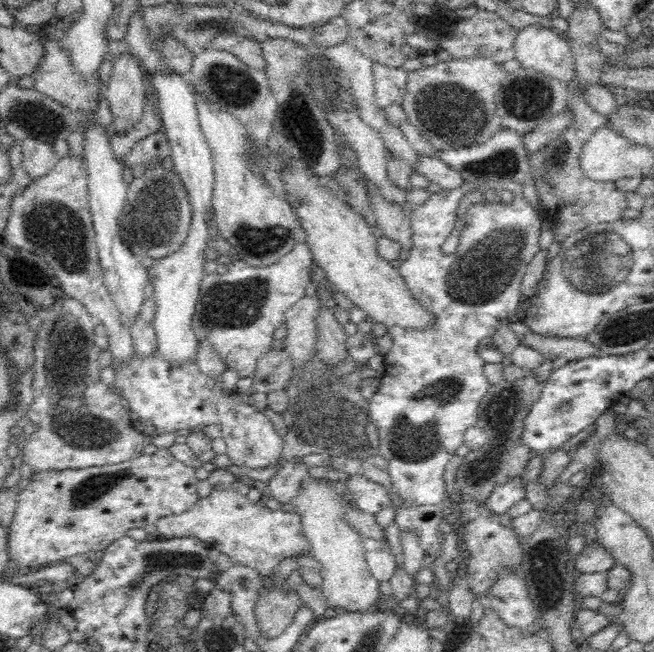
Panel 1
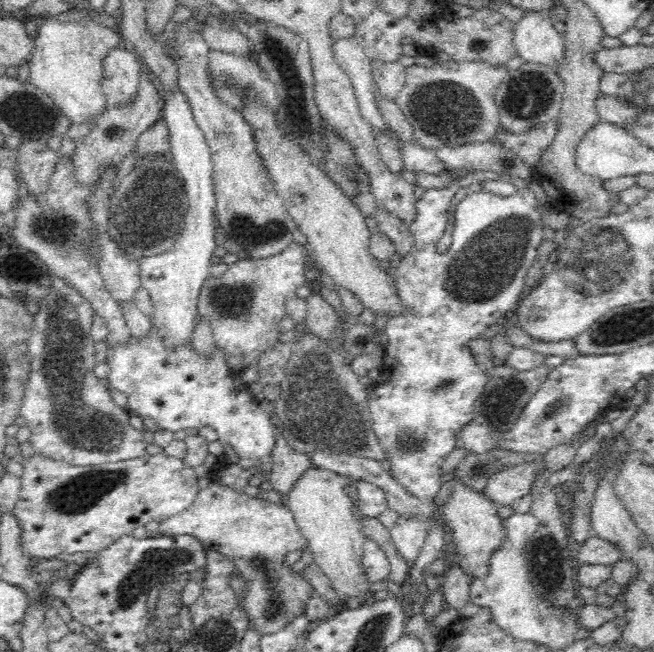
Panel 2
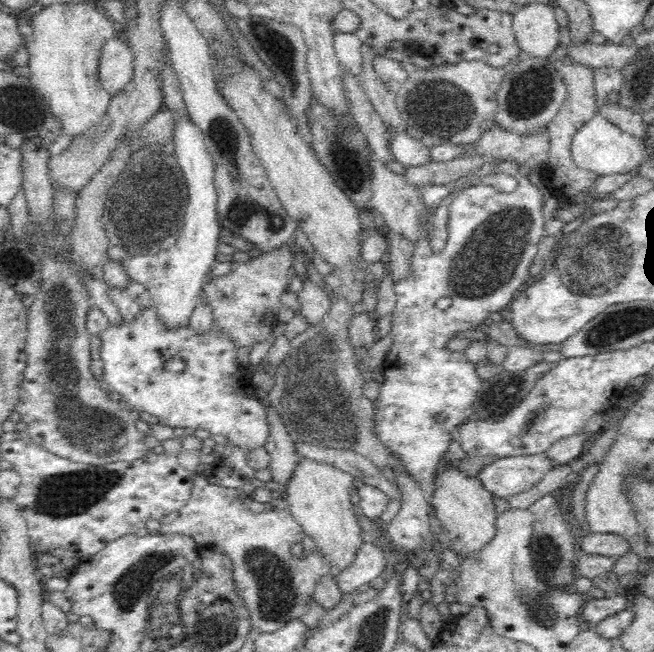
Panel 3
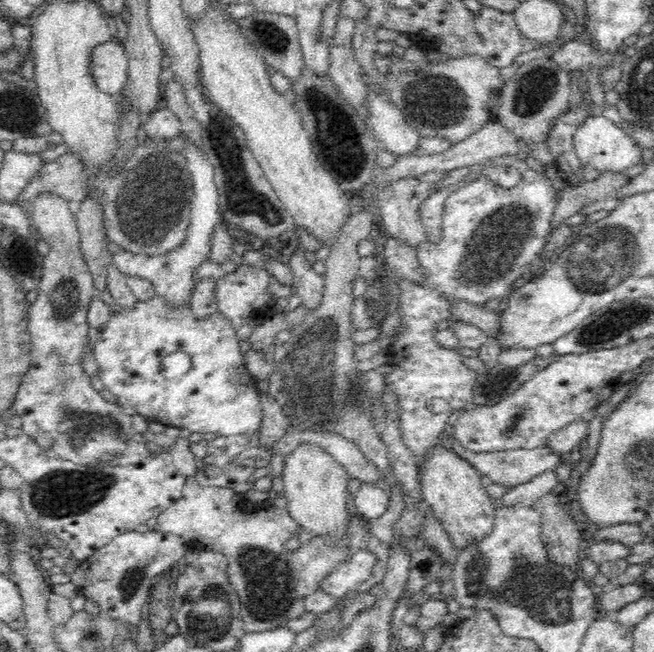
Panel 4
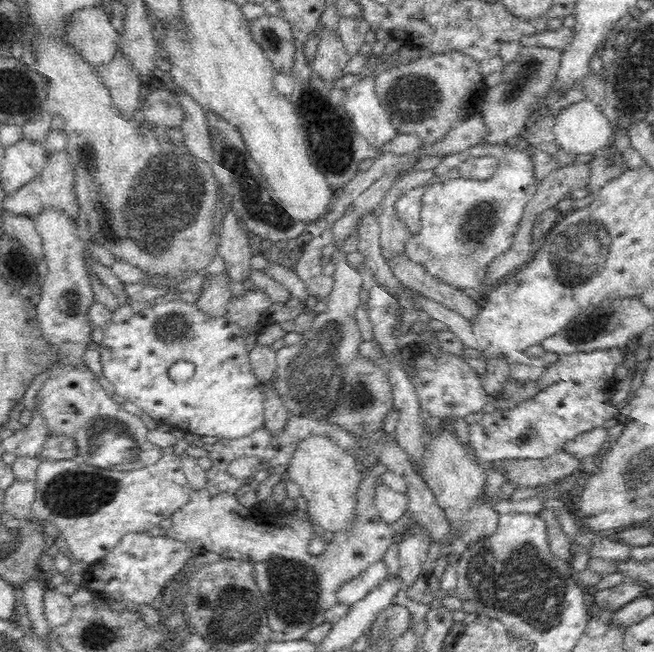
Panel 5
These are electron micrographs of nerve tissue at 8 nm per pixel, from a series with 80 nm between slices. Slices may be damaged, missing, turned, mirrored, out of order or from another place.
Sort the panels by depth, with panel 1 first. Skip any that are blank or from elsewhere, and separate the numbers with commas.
1, 2, 3, 4, 5

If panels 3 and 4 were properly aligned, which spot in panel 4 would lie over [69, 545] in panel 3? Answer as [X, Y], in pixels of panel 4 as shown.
[74, 543]

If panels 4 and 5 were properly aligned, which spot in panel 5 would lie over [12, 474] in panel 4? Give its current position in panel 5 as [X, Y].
[25, 475]

